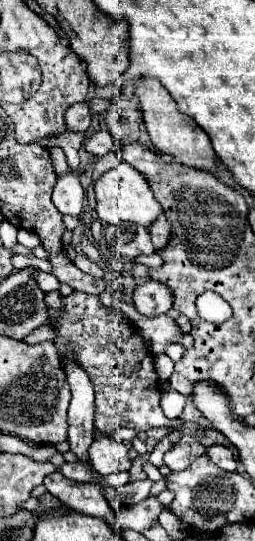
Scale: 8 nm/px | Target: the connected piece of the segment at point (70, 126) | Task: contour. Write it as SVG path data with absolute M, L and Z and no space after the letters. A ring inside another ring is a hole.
M73 103L67 111L65 111L65 125L67 131L87 131L87 127L91 125L91 111L87 107L87 103Z

